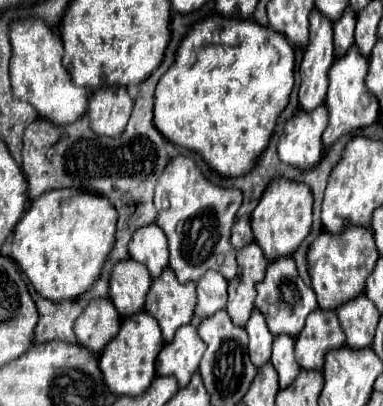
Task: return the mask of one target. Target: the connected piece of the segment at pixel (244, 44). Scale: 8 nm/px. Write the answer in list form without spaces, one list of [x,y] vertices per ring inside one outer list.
[[[216,16],[216,22],[214,22],[214,18],[204,18],[198,24],[194,24],[190,28],[190,32],[184,36],[184,40],[180,42],[180,48],[176,50],[174,64],[168,68],[168,72],[158,82],[156,96],[154,96],[154,124],[162,132],[162,136],[166,136],[172,144],[188,148],[188,150],[200,154],[204,158],[204,162],[210,168],[214,168],[218,174],[222,174],[222,176],[240,176],[240,172],[248,172],[254,166],[254,160],[258,160],[258,152],[262,148],[266,148],[266,144],[268,144],[268,140],[270,140],[270,136],[274,132],[276,120],[278,120],[280,112],[286,108],[286,104],[288,104],[292,86],[294,86],[294,50],[292,50],[290,42],[286,40],[286,36],[282,36],[280,32],[274,32],[268,26],[254,24],[254,20],[250,20],[250,18],[242,20],[242,18]]]

